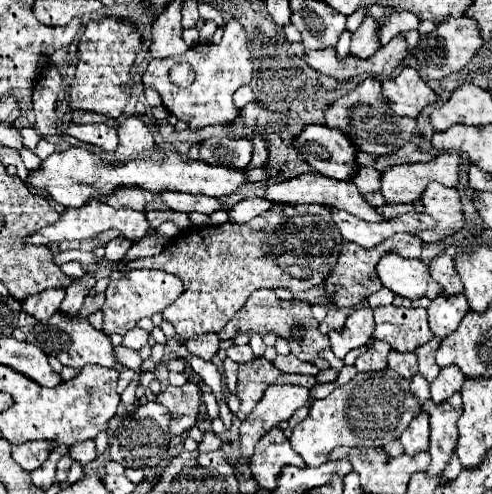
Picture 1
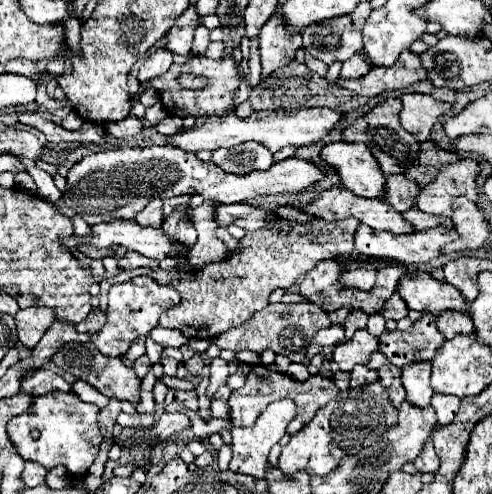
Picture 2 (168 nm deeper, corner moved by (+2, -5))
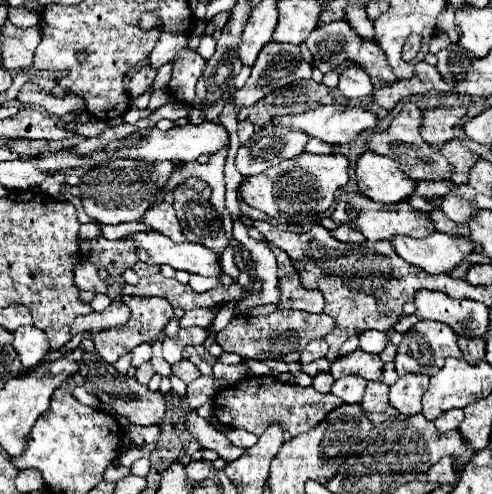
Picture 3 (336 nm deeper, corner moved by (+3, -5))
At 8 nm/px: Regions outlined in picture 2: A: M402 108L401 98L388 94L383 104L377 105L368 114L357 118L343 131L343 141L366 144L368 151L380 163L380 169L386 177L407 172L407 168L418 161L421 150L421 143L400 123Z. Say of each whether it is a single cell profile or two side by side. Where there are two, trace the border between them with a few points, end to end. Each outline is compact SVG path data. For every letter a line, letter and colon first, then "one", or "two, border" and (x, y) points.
A: one

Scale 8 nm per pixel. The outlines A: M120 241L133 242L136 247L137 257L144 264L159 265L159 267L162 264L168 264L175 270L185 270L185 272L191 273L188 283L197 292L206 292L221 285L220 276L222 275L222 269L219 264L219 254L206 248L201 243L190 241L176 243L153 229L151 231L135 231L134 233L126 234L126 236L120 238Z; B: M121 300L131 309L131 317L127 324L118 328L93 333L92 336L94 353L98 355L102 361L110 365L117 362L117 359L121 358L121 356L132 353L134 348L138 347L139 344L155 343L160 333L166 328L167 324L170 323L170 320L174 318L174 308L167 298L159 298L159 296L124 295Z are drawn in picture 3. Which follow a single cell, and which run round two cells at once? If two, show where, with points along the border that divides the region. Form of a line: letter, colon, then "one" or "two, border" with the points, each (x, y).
A: two, border (191, 273), (205, 276), (219, 277)
B: one

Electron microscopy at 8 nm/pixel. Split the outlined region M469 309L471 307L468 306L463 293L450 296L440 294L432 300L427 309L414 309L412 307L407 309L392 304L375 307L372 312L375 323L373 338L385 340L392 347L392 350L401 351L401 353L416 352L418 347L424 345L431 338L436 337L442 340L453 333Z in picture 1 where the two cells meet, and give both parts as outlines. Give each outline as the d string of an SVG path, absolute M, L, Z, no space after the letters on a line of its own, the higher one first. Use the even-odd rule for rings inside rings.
M463 293L450 296L440 294L434 298L427 308L427 321L434 337L442 340L453 333L469 309L471 307Z
M383 305L373 308L375 323L373 338L385 340L392 350L414 351L424 345L434 334L429 329L427 309L395 305Z

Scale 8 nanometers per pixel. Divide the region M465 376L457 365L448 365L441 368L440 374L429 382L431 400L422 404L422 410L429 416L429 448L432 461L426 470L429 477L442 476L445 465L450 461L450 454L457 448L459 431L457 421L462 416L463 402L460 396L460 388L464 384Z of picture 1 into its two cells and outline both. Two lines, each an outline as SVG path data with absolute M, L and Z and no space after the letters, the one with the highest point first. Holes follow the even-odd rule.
M448 365L448 367L441 368L438 377L429 382L431 401L437 404L443 403L454 393L460 392L464 381L465 376L457 365Z
M456 392L440 404L428 400L422 404L422 410L429 416L428 452L432 458L426 474L429 477L442 476L450 454L457 448L457 421L463 412L462 397Z

